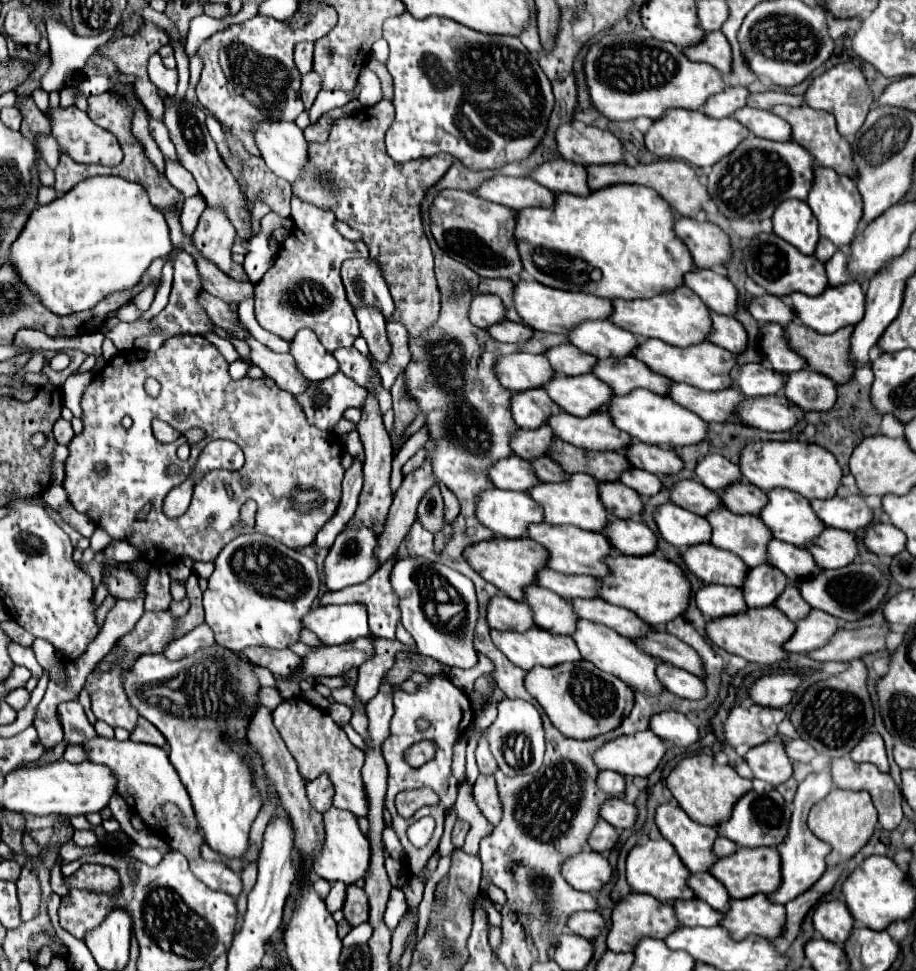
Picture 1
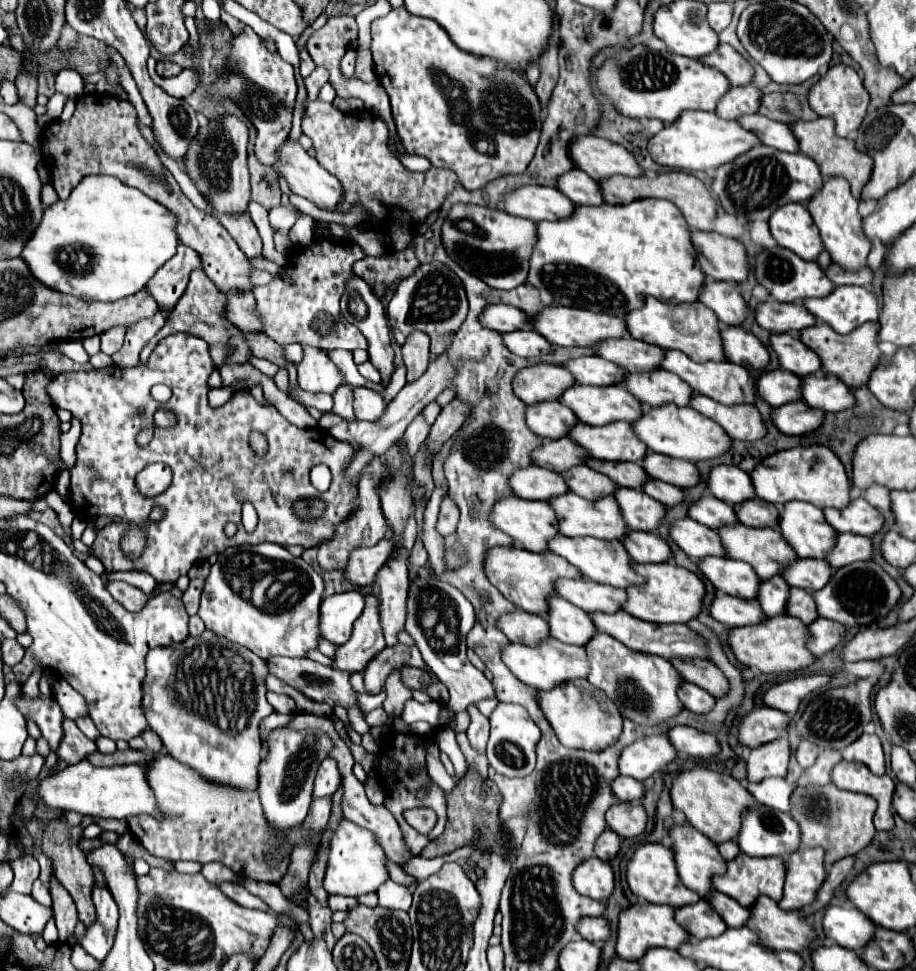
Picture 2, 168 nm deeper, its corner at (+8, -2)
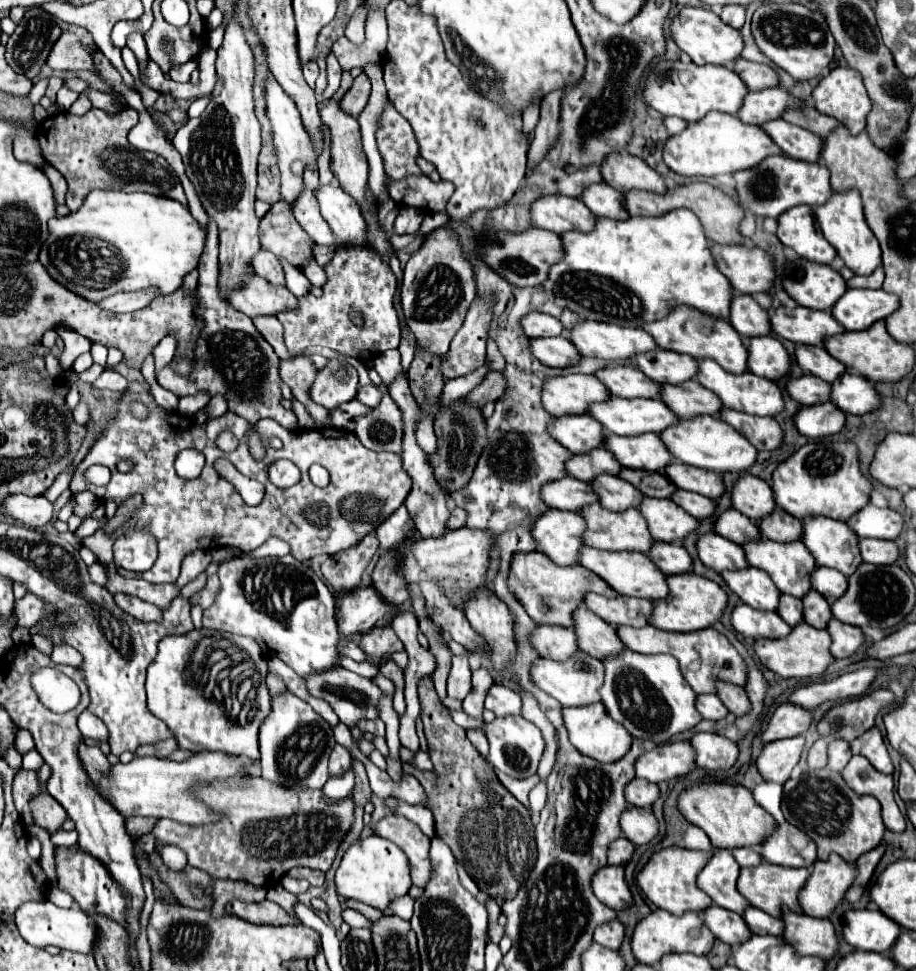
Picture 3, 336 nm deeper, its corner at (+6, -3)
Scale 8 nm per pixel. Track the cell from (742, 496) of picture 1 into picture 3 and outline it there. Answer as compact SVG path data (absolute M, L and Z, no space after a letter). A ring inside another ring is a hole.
M775 509L771 515L759 521L759 531L763 537L773 541L781 541L781 543L795 541L801 537L801 519Z

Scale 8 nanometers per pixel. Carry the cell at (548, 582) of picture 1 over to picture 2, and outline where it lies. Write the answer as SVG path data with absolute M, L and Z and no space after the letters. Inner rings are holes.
M565 578L565 580L559 580L555 584L555 592L561 598L571 600L575 606L585 610L587 614L619 612L619 610L623 610L623 602L627 600L625 590L595 584L591 580L569 580L569 578Z

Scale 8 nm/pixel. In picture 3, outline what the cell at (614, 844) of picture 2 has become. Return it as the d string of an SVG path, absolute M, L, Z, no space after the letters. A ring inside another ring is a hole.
M619 837L609 845L607 863L609 865L625 865L631 859L631 855L633 855L633 843L625 837Z

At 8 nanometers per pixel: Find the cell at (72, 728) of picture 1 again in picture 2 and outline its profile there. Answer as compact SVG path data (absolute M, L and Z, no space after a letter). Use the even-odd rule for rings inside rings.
M65 718L63 722L63 728L65 728L65 736L63 736L63 742L57 750L57 756L61 760L65 760L67 764L77 764L81 760L85 760L87 756L91 756L97 746L93 740L89 740L79 728L75 722L71 722L69 718Z

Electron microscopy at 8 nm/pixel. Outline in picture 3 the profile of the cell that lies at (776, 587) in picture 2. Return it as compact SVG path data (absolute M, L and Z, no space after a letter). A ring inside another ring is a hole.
M783 593L779 599L777 613L781 615L781 619L785 619L785 623L789 623L793 627L803 619L803 603L801 603L801 599Z

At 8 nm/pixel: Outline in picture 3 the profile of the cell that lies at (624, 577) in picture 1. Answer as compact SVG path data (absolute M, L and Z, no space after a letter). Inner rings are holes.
M681 573L681 575L671 575L667 577L669 585L669 595L665 599L655 599L653 601L653 613L649 617L649 623L663 629L663 631L697 631L711 627L721 619L721 613L727 605L727 595L725 591L695 573Z

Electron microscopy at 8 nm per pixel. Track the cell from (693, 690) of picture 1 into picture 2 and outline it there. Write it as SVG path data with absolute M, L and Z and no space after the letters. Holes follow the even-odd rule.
M683 682L683 686L679 688L679 698L685 704L685 708L695 714L707 714L715 706L715 698L709 692L689 682Z

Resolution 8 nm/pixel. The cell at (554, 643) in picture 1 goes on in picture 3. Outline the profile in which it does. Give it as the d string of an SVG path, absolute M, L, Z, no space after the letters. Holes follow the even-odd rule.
M583 651L573 653L567 661L553 661L553 659L535 659L531 663L531 679L533 683L543 689L547 695L555 697L563 707L577 707L577 705L589 705L599 701L597 689L603 685L603 663Z

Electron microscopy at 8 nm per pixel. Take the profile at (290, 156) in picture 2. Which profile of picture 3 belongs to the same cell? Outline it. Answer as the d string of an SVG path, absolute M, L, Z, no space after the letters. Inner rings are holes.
M339 183L319 185L315 199L319 201L323 219L329 223L341 245L351 245L365 237L367 223L361 215L361 209Z

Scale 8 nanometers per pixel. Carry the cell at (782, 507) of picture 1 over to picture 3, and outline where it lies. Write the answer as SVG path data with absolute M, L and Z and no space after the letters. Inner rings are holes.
M809 515L803 519L801 541L815 557L817 565L833 567L843 575L851 575L861 563L857 535L843 521Z

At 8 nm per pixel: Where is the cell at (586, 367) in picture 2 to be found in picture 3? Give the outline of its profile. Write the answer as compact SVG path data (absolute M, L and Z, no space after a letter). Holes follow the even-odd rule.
M629 361L615 367L605 367L597 371L595 377L611 391L611 395L633 399L633 397L657 397L661 385L651 381L639 369L635 369Z

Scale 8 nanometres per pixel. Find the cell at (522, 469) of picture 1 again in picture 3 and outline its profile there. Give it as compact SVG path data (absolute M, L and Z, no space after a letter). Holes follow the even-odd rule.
M569 475L557 481L545 483L539 495L547 507L561 509L561 511L581 511L583 505L597 501L597 495L589 487L589 483L573 479Z

